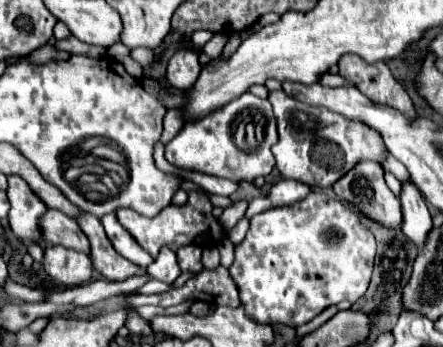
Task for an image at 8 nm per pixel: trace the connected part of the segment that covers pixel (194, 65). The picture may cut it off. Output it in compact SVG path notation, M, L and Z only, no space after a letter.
M178 47L168 61L166 79L172 87L184 91L184 89L190 89L194 85L200 71L202 69L200 69L200 63L198 63L198 55L190 49Z

